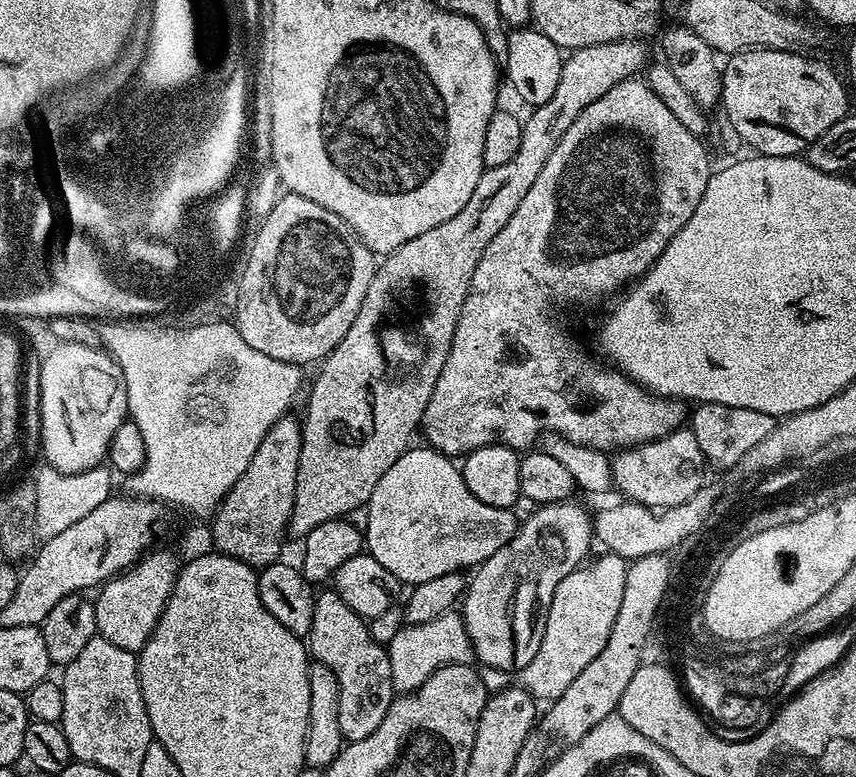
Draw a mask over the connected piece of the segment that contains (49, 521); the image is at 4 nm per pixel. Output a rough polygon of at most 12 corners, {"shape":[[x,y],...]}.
{"shape":[[111,471],[34,477],[37,535],[62,534],[111,496]]}

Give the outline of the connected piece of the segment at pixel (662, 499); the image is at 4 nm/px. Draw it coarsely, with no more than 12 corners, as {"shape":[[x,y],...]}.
{"shape":[[691,427],[617,451],[632,502],[681,504],[705,483]]}

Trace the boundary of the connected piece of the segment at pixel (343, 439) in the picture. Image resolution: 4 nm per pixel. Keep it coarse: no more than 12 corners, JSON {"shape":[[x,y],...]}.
{"shape":[[638,40],[575,49],[518,154],[377,263],[302,415],[288,522],[360,512],[421,427],[478,258]]}

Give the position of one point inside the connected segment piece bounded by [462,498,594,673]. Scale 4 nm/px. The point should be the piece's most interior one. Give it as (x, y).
(506, 605)

